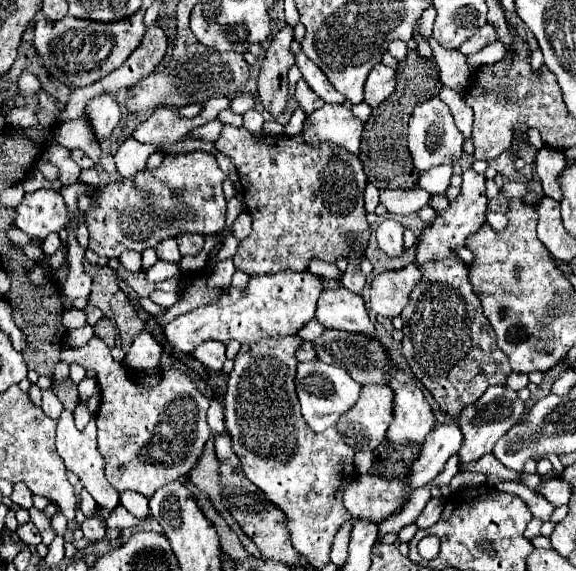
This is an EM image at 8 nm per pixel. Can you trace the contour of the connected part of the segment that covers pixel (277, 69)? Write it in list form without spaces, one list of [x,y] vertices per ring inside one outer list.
[[[282,26],[278,34],[272,38],[266,58],[262,60],[260,78],[258,78],[258,96],[264,108],[278,116],[288,100],[288,70],[294,66],[294,56],[290,52],[290,44],[294,40],[294,28]]]

